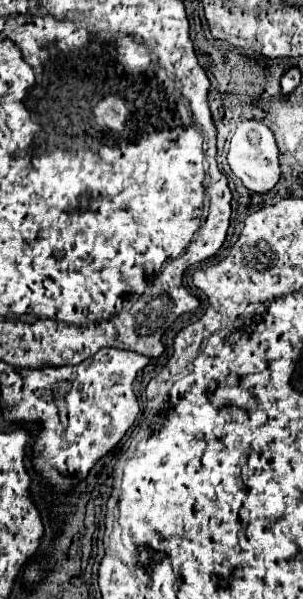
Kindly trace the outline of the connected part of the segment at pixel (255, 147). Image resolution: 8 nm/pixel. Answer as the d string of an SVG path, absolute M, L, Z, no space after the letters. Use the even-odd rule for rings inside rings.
M256 120L242 122L230 140L228 164L248 190L252 190L252 192L272 190L280 178L280 168L278 168L278 146L274 142L274 134L270 132L270 128Z

